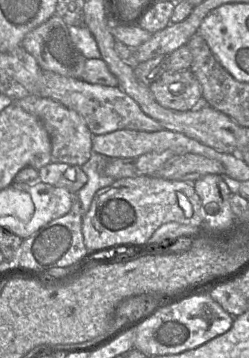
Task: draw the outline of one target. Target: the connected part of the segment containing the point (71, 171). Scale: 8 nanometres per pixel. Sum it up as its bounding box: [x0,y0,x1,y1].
[39,162,87,194]

